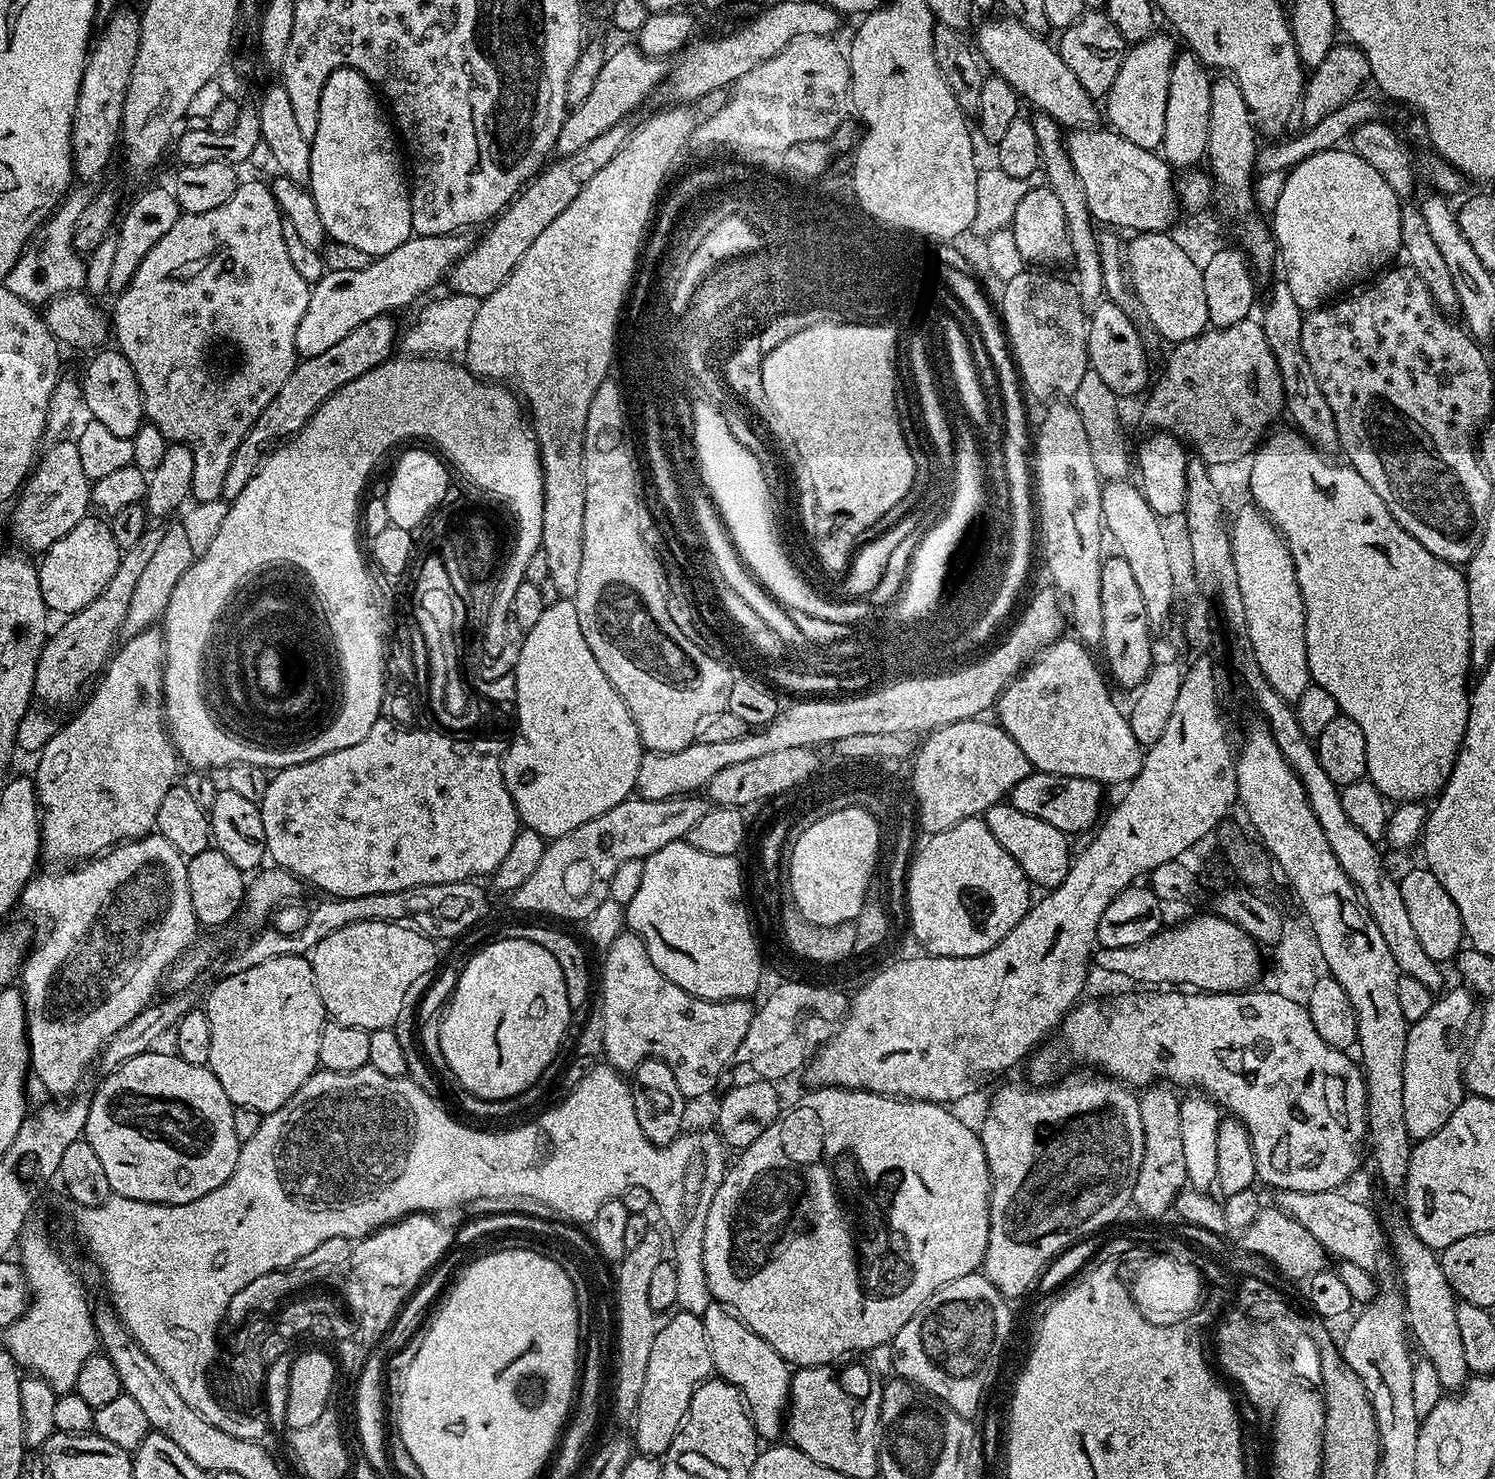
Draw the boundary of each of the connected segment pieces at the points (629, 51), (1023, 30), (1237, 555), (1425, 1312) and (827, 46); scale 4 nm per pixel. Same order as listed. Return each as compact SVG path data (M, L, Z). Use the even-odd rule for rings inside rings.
M635 45L624 46L616 52L610 52L605 57L602 70L594 82L594 88L583 102L582 106L571 109L563 122L562 130L556 139L557 153L568 155L576 153L592 142L598 135L621 123L630 112L634 111L651 93L657 91L663 79L667 76L667 63L659 58L653 58L641 52Z
M1011 18L988 20L976 32L975 47L983 63L997 76L1001 76L1025 101L1036 107L1037 113L1054 118L1068 130L1096 126L1101 123L1102 112L1096 109L1097 101L1074 78L1070 66L1062 62L1059 51L1052 48L1037 33Z
M1255 503L1239 508L1230 526L1232 557L1238 573L1238 588L1246 611L1251 650L1266 682L1276 688L1283 700L1295 702L1310 685L1305 642L1304 599L1297 584L1293 558L1284 537ZM1272 648L1284 648L1284 656L1272 668ZM1292 648L1300 648L1300 660L1292 660Z
M1403 1211L1386 1220L1390 1250L1396 1254L1400 1278L1404 1282L1402 1295L1405 1302L1405 1321L1413 1341L1418 1342L1421 1355L1430 1361L1438 1373L1440 1387L1446 1392L1459 1391L1467 1383L1470 1373L1459 1337L1456 1305L1457 1297L1442 1270L1437 1253L1413 1230Z
M799 36L794 38L774 58L754 66L742 78L731 85L728 101L713 117L701 119L692 132L691 147L712 147L714 144L728 144L743 154L756 158L765 149L780 149L785 145L815 140L831 141L841 131L840 123L850 112L850 89L852 75L848 69L845 49L836 45L830 36Z

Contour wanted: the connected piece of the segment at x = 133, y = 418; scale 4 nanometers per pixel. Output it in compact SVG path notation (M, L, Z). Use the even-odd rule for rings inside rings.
M100 350L95 353L96 356L88 364L88 369L82 375L82 404L86 409L88 408L88 416L93 420L102 422L102 426L106 426L106 430L110 430L119 436L127 436L131 438L135 434L140 425L145 423L146 417L144 415L144 399L140 393L138 386L138 378L134 374L134 370L130 366L127 358L118 350L111 350L112 352L104 352L108 350Z

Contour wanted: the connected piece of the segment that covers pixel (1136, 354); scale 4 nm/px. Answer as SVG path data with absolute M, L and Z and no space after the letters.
M1104 298L1088 316L1088 362L1091 371L1097 372L1102 382L1106 382L1106 386L1110 386L1110 390L1120 398L1132 396L1135 392L1143 393L1149 383L1148 352L1144 349L1144 340L1124 310L1113 300Z

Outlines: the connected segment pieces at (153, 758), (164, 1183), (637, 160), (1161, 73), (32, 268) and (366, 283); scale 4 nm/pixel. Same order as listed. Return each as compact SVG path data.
M155 627L145 628L142 632L129 635L128 641L119 645L118 651L109 659L98 683L91 689L92 697L83 701L84 709L73 718L69 724L61 723L56 733L46 742L46 746L39 753L40 761L36 764L36 802L40 810L40 851L43 859L57 860L57 865L72 866L77 862L87 862L116 847L121 842L138 840L141 836L149 835L155 829L158 818L158 806L162 806L162 798L166 798L166 790L170 790L177 783L176 764L178 753L172 742L169 729L164 719L164 638Z
M149 1050L138 1054L134 1058L130 1058L130 1062L126 1062L121 1068L116 1068L103 1077L104 1081L101 1082L100 1089L91 1093L92 1105L86 1118L84 1136L88 1144L93 1147L94 1153L98 1154L98 1159L102 1162L102 1170L109 1179L109 1186L115 1195L151 1204L185 1204L210 1194L210 1190L218 1190L218 1186L222 1186L222 1182L226 1182L226 1178L230 1178L230 1174L238 1162L242 1142L234 1134L232 1099L226 1094L226 1090L222 1090L222 1082L218 1082L212 1069L203 1064L186 1062L181 1056L175 1054L167 1056L164 1052L156 1051Z
M647 119L643 123L650 128L646 127L646 130L642 130L642 134L633 131L629 135L629 142L634 142L634 144L628 150L622 150L622 154L618 154L618 158L610 158L610 162L606 162L606 166L602 166L602 170L598 170L598 174L594 174L594 178L590 178L590 182L586 182L586 186L582 186L582 194L578 194L578 198L574 198L574 202L570 202L570 206L566 206L566 210L562 210L562 214L558 214L558 218L554 218L554 222L550 222L550 226L546 226L546 230L542 230L542 234L538 234L538 238L534 238L530 250L526 250L526 254L522 254L518 266L514 266L514 270L506 278L506 282L502 282L502 286L498 286L498 290L494 290L494 294L480 300L478 314L470 326L470 338L466 342L466 350L462 354L463 363L469 372L473 372L476 376L489 382L503 382L505 385L511 386L526 401L526 408L530 413L530 423L536 433L536 440L540 444L540 461L544 471L542 550L546 554L546 563L550 565L548 580L555 583L555 588L558 589L558 594L562 598L575 597L578 590L578 573L582 566L582 518L586 515L586 474L584 473L586 414L590 414L590 402L594 402L594 394L598 390L598 386L602 386L602 382L609 379L608 367L612 364L612 351L618 348L616 327L620 324L620 311L622 313L625 311L626 297L633 287L634 277L638 272L642 245L645 243L646 233L649 231L650 221L653 219L654 209L658 204L658 197L652 192L652 168L646 166L648 150L652 144L652 128L656 124Z
M1153 34L1131 45L1124 53L1122 70L1118 70L1118 78L1114 78L1114 86L1110 86L1106 97L1106 120L1111 131L1134 142L1134 146L1156 150L1164 142L1170 70L1178 55L1177 41L1168 36Z
M69 191L51 216L37 228L24 253L18 262L14 262L10 274L6 274L2 281L3 287L8 288L10 294L18 294L18 298L30 305L43 306L56 296L84 288L85 261L72 243L74 230L78 226L78 214L86 210L90 196L89 193L76 191Z
M413 234L389 247L385 256L376 256L365 269L325 271L324 277L311 285L306 314L302 314L302 322L298 322L298 330L294 334L297 353L304 358L322 354L330 350L334 342L342 342L350 330L358 330L362 322L396 314L399 308L414 303L423 292L430 291L439 280L443 281L452 265L466 255L470 240L464 236L467 235Z

